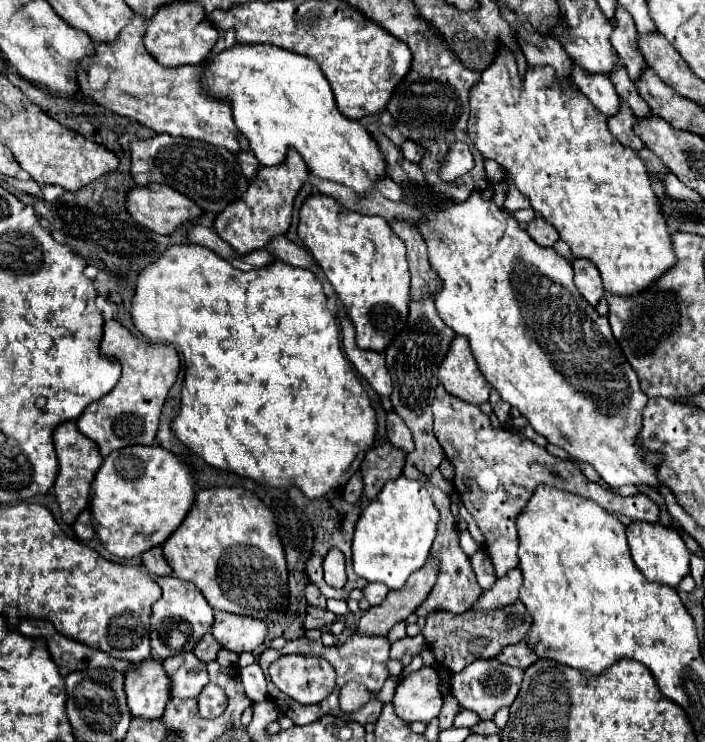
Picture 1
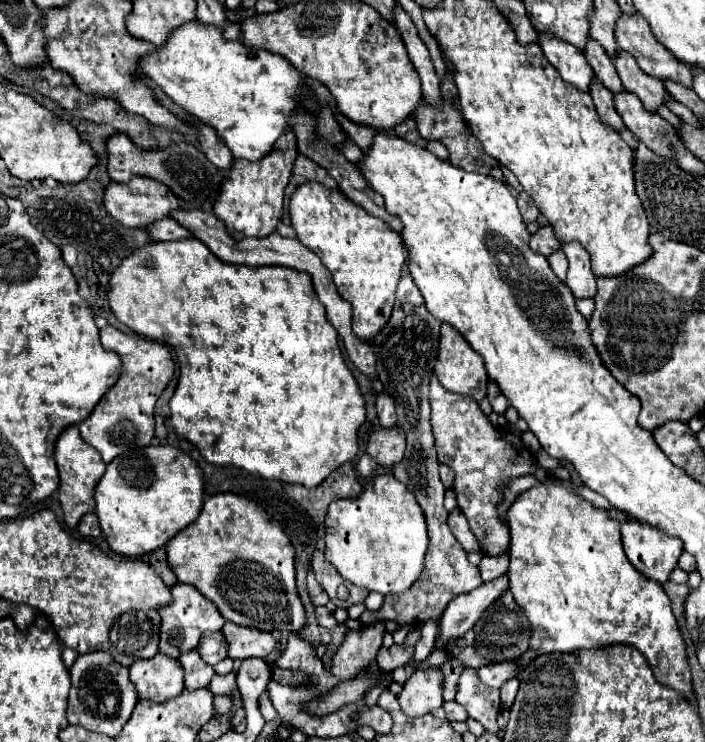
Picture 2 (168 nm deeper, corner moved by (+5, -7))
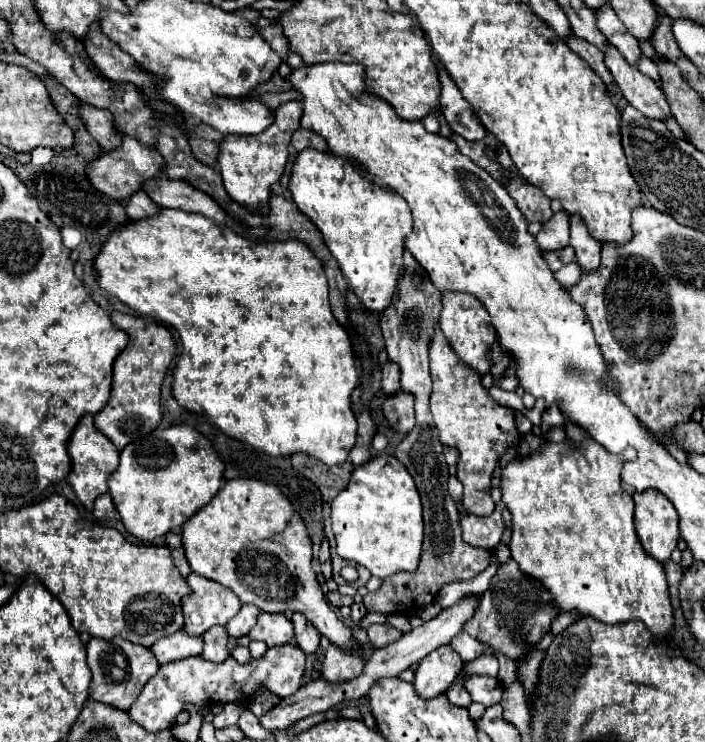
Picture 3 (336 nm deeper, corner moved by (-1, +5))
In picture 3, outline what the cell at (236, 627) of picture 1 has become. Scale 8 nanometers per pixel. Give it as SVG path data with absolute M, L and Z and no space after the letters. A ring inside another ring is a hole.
M262 612L256 628L248 632L250 640L262 640L268 646L280 646L292 642L294 636L294 624L284 614L270 614Z

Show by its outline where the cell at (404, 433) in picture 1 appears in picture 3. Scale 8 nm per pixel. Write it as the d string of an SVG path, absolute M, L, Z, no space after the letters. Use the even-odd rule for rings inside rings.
M390 360L382 366L382 388L386 394L392 394L400 388L400 366Z

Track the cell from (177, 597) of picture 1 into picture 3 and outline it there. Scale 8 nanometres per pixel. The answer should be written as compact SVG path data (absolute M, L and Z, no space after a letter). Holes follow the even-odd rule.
M190 574L188 584L192 594L184 596L184 630L190 634L204 634L214 624L226 626L232 616L236 616L242 608L240 598L226 586L208 580L200 574Z

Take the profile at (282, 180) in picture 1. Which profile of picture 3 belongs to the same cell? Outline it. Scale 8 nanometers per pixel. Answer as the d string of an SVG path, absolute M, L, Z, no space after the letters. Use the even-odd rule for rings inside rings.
M290 100L282 106L278 106L272 114L276 120L286 120L286 124L280 126L278 122L274 122L264 132L252 134L252 136L228 134L220 142L220 154L218 154L218 168L220 168L222 182L224 182L224 188L230 194L230 198L240 202L242 206L248 206L262 214L268 212L268 198L272 194L272 186L280 180L280 176L284 172L292 132L300 126L302 102Z

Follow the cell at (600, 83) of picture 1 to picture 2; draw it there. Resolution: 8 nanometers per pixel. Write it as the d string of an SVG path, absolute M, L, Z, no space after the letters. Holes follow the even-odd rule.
M540 32L540 48L544 50L546 60L558 70L564 82L572 84L582 92L590 92L592 84L592 68L586 62L584 54L578 48L570 48L570 44L562 44L562 40L550 40Z

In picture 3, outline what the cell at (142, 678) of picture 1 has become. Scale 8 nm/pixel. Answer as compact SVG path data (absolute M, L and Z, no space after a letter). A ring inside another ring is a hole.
M178 630L176 634L158 640L152 646L152 652L156 656L156 660L160 660L160 664L168 664L180 658L188 658L188 656L198 656L202 654L204 648L204 640L202 636L190 636L186 630Z

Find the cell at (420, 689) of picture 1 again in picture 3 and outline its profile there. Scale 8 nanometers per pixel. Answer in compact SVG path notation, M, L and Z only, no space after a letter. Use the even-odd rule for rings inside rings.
M450 644L436 648L436 652L424 656L424 660L420 660L416 668L416 678L414 678L416 692L424 698L434 698L438 694L444 694L460 674L462 666L464 666L462 658Z

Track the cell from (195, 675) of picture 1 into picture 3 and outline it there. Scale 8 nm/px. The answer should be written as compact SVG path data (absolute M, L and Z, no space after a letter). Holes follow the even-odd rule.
M214 626L204 632L204 652L202 656L212 662L224 662L230 656L228 632L224 626Z

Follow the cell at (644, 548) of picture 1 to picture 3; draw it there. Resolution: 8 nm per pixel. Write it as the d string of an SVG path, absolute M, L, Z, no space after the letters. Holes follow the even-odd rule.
M658 490L634 492L634 524L644 550L664 562L670 558L680 538L678 512Z

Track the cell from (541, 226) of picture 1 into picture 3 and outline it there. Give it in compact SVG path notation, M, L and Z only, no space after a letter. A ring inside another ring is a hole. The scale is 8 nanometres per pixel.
M558 212L558 214L552 216L552 220L542 224L542 230L538 232L536 242L538 242L542 252L548 252L548 250L566 248L568 246L568 238L570 238L568 214L566 212Z

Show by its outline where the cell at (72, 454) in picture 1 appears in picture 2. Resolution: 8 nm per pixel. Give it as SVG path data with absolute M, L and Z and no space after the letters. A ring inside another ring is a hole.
M68 426L58 436L54 458L56 458L56 464L58 464L58 472L60 472L58 502L60 502L62 510L64 510L64 522L66 522L68 528L76 528L78 526L78 520L84 514L94 512L94 486L102 478L102 474L106 472L106 464L102 462L98 450L92 448L90 444L86 444L80 438L78 426Z

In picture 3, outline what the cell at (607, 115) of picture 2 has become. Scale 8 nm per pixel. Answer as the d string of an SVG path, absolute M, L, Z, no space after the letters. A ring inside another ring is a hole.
M572 32L570 34L570 38L566 40L566 44L574 50L574 52L578 52L588 64L590 64L590 68L592 70L596 70L596 74L598 76L602 76L602 80L606 82L606 84L612 84L614 80L612 80L612 74L608 72L608 68L604 66L604 54L596 48L596 46L592 46L592 44L588 44L586 40L580 40L580 38L576 38L576 34Z

